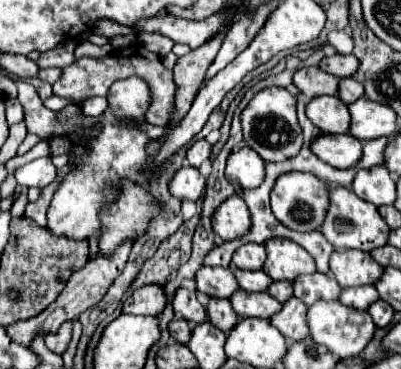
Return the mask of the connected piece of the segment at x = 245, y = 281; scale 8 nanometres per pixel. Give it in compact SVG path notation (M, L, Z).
M233 265L229 267L231 273L237 277L237 283L241 289L245 291L267 291L269 283L271 283L271 277L267 277L261 269L257 271L245 271L245 269L233 269Z

